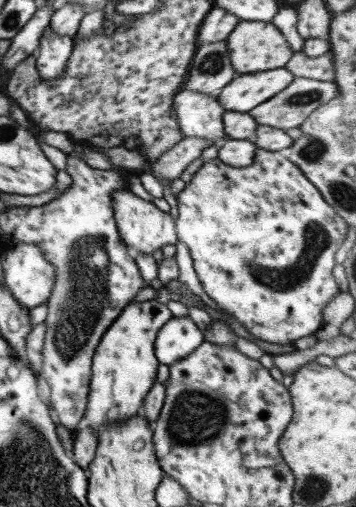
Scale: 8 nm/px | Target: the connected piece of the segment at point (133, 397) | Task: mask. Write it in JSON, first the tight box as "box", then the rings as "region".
{"box":[80,299,172,435],"region":[[[159,299],[129,302],[103,333],[91,362],[89,391],[80,426],[91,428],[96,435],[100,425],[128,420],[140,413],[145,394],[156,379],[158,361],[153,353],[157,331],[172,315]]]}

